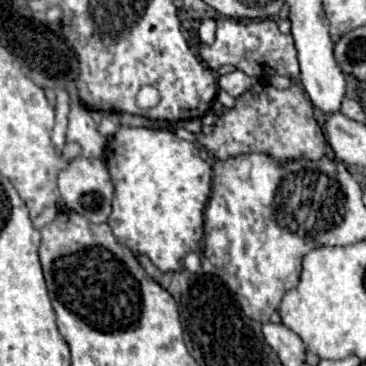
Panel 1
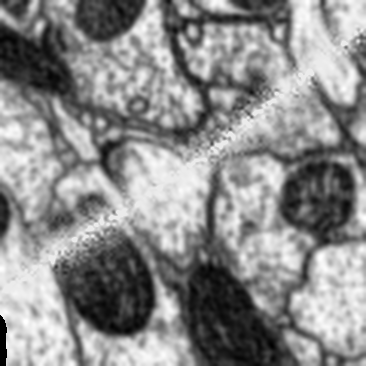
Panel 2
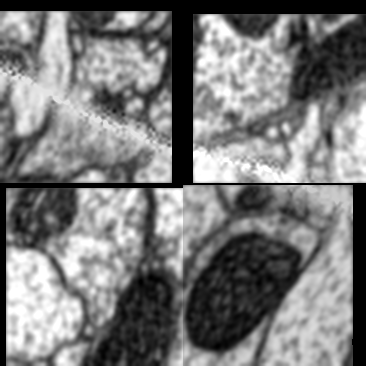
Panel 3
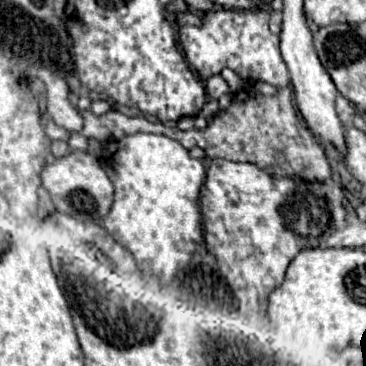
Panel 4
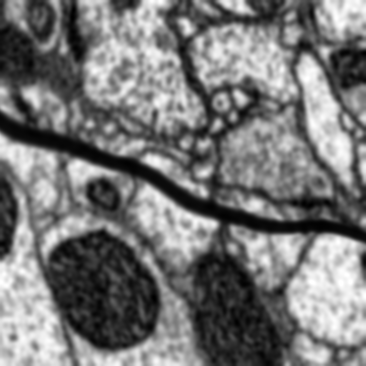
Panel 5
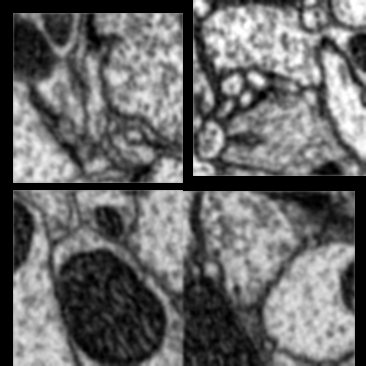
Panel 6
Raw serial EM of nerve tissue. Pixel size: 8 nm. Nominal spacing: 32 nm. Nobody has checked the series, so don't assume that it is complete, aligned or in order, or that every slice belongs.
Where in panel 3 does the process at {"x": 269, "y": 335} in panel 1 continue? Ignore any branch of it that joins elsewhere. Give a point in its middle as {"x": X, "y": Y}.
{"x": 67, "y": 361}

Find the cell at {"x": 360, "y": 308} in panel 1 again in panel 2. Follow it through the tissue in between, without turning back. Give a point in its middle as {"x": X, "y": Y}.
{"x": 362, "y": 297}

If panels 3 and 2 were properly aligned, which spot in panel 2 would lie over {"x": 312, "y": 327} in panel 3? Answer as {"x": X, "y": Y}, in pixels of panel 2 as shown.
{"x": 27, "y": 323}

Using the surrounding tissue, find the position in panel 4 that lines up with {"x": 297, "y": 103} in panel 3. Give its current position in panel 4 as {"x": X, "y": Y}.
{"x": 70, "y": 81}

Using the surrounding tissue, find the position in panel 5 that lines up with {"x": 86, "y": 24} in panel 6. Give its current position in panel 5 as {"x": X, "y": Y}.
{"x": 71, "y": 23}

